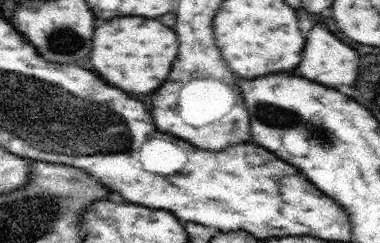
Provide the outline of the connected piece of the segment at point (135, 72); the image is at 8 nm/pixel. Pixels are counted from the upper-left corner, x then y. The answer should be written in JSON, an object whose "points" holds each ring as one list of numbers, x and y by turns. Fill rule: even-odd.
{"points":[[119,16,95,28,91,62,97,74,109,84,129,94,149,94,169,76,171,64,177,58,177,46,175,32,165,24,143,16]]}

